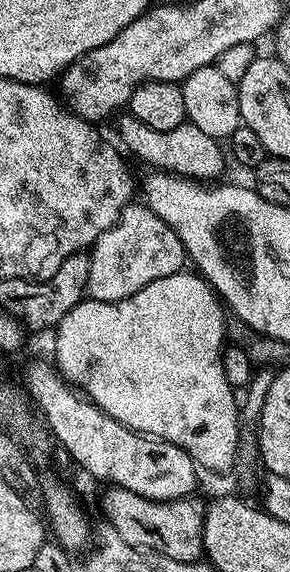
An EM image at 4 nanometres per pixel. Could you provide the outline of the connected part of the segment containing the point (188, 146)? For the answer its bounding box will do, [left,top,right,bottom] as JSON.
[117,115,227,181]

